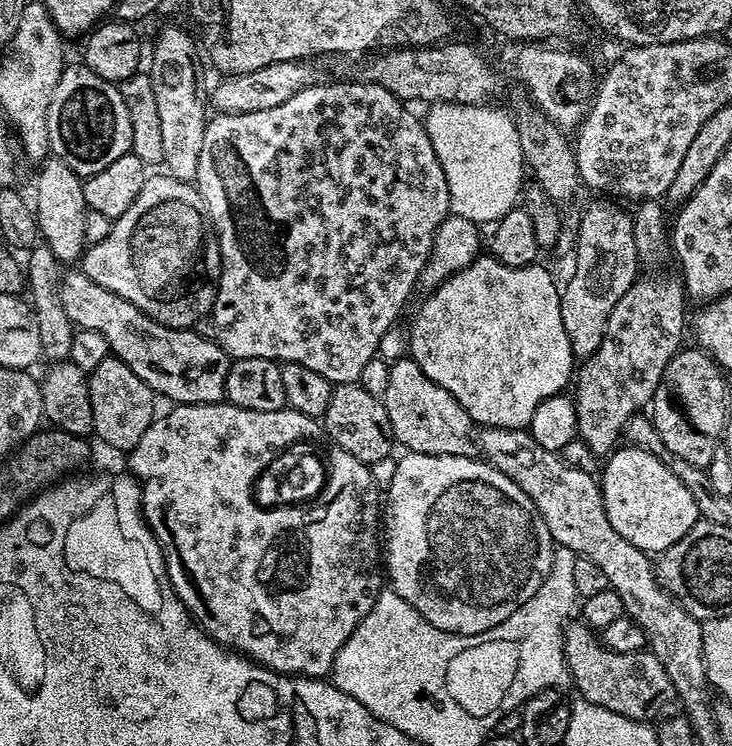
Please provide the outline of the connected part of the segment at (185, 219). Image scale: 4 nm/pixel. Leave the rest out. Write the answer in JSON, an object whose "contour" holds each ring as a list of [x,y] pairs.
{"contour":[[[167,174],[159,175],[149,175],[145,179],[142,190],[138,190],[138,198],[134,198],[134,202],[130,202],[130,210],[126,210],[126,214],[122,214],[117,220],[112,221],[110,234],[106,234],[106,238],[102,238],[102,242],[85,247],[82,257],[82,271],[94,282],[98,282],[98,286],[106,286],[106,290],[126,298],[126,302],[130,302],[152,320],[157,320],[159,324],[164,324],[167,328],[191,329],[198,322],[198,318],[211,313],[212,303],[216,301],[216,288],[220,284],[220,240],[216,237],[215,228],[212,227],[212,217],[208,214],[208,207],[202,198],[200,189],[189,181],[179,180]]]}

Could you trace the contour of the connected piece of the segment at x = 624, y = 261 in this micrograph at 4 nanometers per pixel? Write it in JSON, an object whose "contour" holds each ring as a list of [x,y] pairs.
{"contour":[[[598,196],[582,214],[576,236],[574,272],[561,289],[562,322],[570,338],[573,357],[588,359],[601,345],[610,311],[626,294],[640,272],[639,256],[634,243],[633,222],[629,211]]]}

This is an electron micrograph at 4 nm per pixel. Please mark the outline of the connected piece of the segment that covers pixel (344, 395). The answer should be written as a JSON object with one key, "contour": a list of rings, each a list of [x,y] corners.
{"contour":[[[363,383],[337,384],[333,387],[330,406],[326,406],[326,414],[322,418],[322,428],[333,440],[336,448],[354,454],[354,458],[363,464],[376,466],[379,460],[384,460],[394,449],[390,414],[386,414],[386,406],[379,395],[367,392]]]}

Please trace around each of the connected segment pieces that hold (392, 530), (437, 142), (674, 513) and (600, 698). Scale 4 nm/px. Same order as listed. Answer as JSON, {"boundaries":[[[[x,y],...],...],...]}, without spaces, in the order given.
{"boundaries":[[[[408,452],[397,462],[396,469],[392,472],[392,481],[388,484],[388,492],[386,488],[386,499],[382,504],[382,548],[386,553],[386,576],[387,579],[388,576],[392,579],[391,591],[406,598],[406,602],[410,602],[414,610],[418,610],[420,617],[429,620],[434,627],[441,628],[444,632],[457,632],[460,636],[469,636],[482,634],[506,622],[506,618],[510,618],[510,614],[514,614],[518,606],[534,598],[538,586],[542,586],[546,574],[550,574],[554,541],[530,494],[526,494],[526,490],[522,490],[522,486],[518,486],[518,482],[511,480],[506,473],[499,472],[483,459],[472,456],[431,456]]],[[[436,102],[431,105],[432,108],[428,112],[428,116],[423,117],[424,129],[428,131],[430,142],[434,146],[434,154],[438,154],[442,170],[446,174],[446,186],[450,190],[450,212],[451,215],[461,216],[470,222],[474,222],[478,226],[495,225],[497,220],[501,220],[507,212],[512,208],[517,207],[518,201],[522,196],[522,189],[525,187],[526,179],[524,180],[524,172],[526,176],[526,161],[522,154],[522,146],[518,143],[518,130],[516,124],[512,121],[511,115],[507,111],[504,112],[500,108],[495,108],[492,102],[485,102],[483,104],[454,104],[451,102]]],[[[620,446],[607,457],[608,465],[604,468],[604,477],[599,477],[600,493],[604,495],[606,516],[610,518],[610,526],[626,538],[634,546],[638,546],[646,553],[659,554],[665,552],[678,538],[685,536],[696,525],[698,513],[694,498],[690,498],[690,490],[678,482],[678,478],[654,454],[641,448]]],[[[571,621],[565,627],[564,657],[569,677],[581,699],[631,720],[653,721],[653,717],[675,697],[662,662],[650,650],[630,654],[612,652],[604,648],[595,631],[583,621]]]]}

